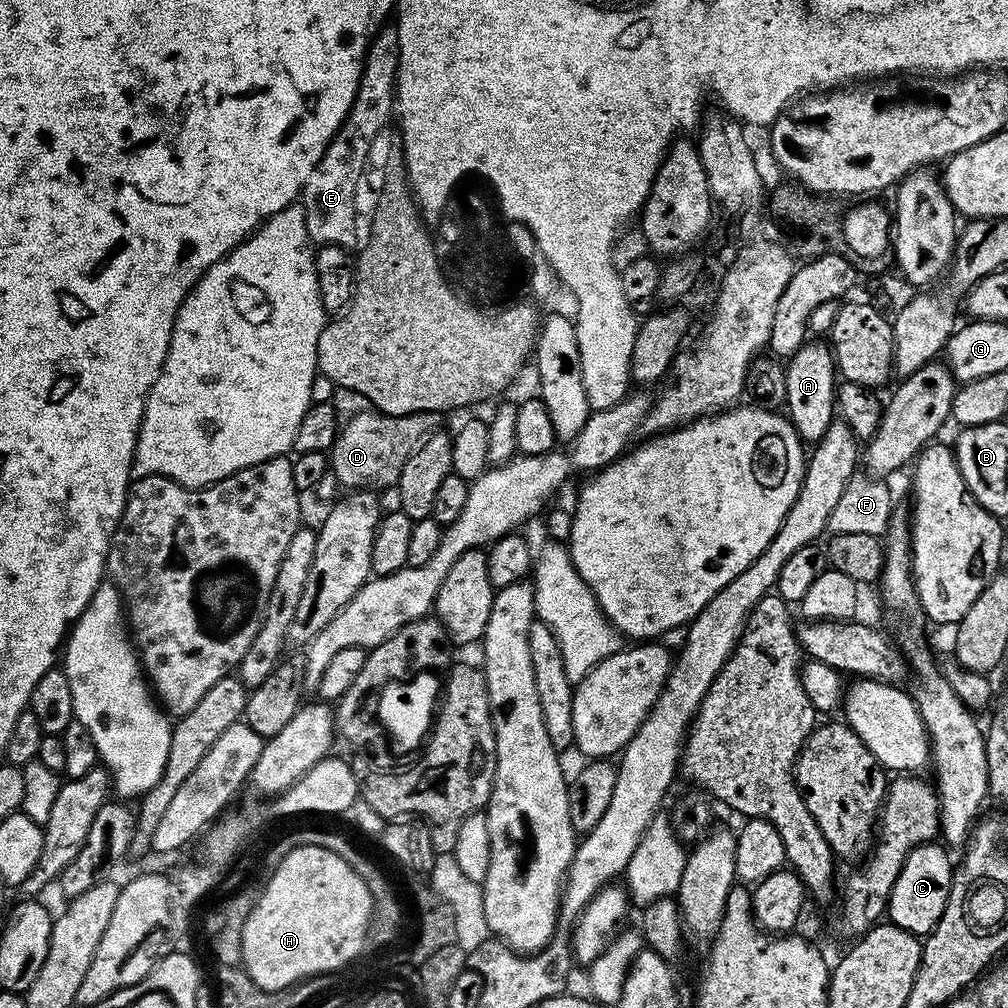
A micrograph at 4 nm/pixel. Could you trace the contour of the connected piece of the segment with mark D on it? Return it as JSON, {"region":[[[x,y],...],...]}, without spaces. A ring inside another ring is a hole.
{"region":[[[337,388],[332,396],[338,414],[338,434],[330,453],[330,472],[348,490],[395,489],[400,483],[402,466],[422,441],[441,427],[441,413],[415,412],[409,416],[387,416],[366,394]]]}

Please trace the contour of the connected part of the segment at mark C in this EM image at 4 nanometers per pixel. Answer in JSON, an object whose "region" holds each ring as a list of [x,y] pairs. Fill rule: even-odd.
{"region":[[[940,842],[919,844],[906,858],[888,895],[887,919],[917,938],[927,936],[935,928],[938,918],[942,918],[942,910],[946,910],[954,871],[954,860],[948,857],[947,851],[949,849]]]}

